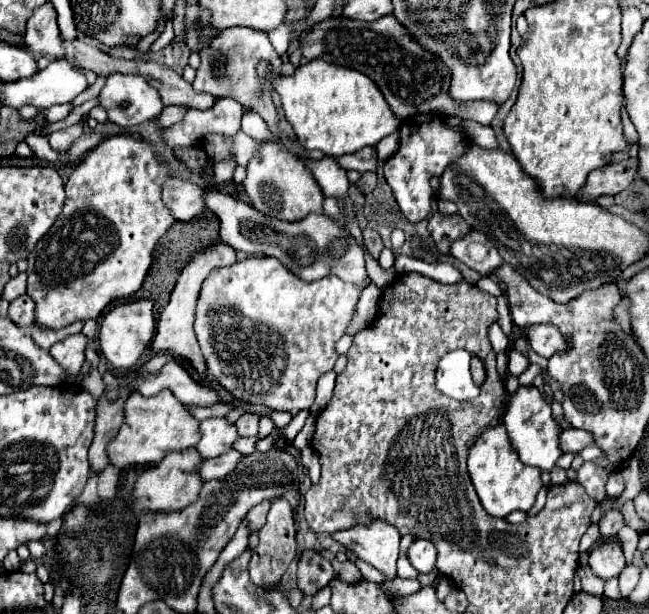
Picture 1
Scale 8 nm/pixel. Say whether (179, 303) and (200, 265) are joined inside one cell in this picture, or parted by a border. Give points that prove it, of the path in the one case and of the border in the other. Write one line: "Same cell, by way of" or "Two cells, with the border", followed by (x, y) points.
Same cell, by way of (190, 284)

